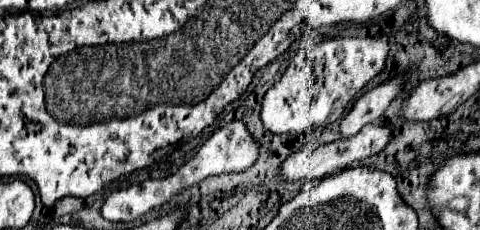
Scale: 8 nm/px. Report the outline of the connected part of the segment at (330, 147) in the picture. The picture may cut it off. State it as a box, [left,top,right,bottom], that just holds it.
[280,123,394,181]

